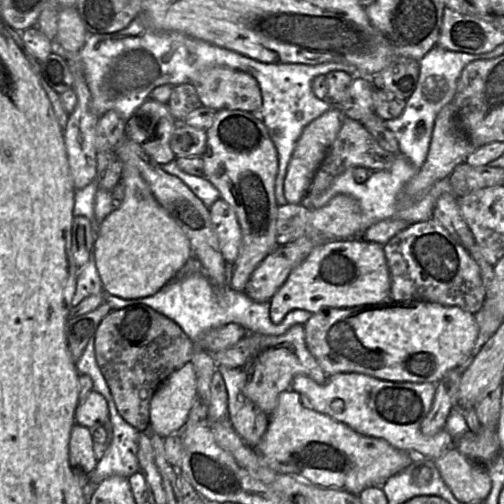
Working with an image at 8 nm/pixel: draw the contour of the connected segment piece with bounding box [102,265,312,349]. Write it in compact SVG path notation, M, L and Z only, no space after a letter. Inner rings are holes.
M227 265L227 283L224 287L216 290L203 274L193 274L182 280L172 280L167 283L159 292L148 297L137 299L124 299L115 295L107 294L104 291L104 300L110 305L111 310L121 309L134 304L145 304L155 311L165 315L177 325L185 334L198 346L199 339L208 330L228 323L235 323L243 326L248 333L259 333L263 335L283 335L296 324L304 325L312 316L306 310L295 309L290 311L281 322L274 323L270 317L270 301L258 303L251 300L244 292L232 289L230 280L233 266Z

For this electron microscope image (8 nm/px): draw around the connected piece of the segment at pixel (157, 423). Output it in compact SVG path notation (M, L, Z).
M186 363L165 379L150 402L149 431L163 438L185 426L197 390L194 365Z

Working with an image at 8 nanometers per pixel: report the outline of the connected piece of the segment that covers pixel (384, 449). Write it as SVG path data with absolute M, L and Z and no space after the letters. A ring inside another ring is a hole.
M294 390L281 392L277 406L269 415L267 430L255 447L267 464L275 471L305 479L325 488L359 494L364 488L382 486L392 476L406 470L415 461L414 455L392 446L384 439L363 435L330 416L307 407L301 395Z

